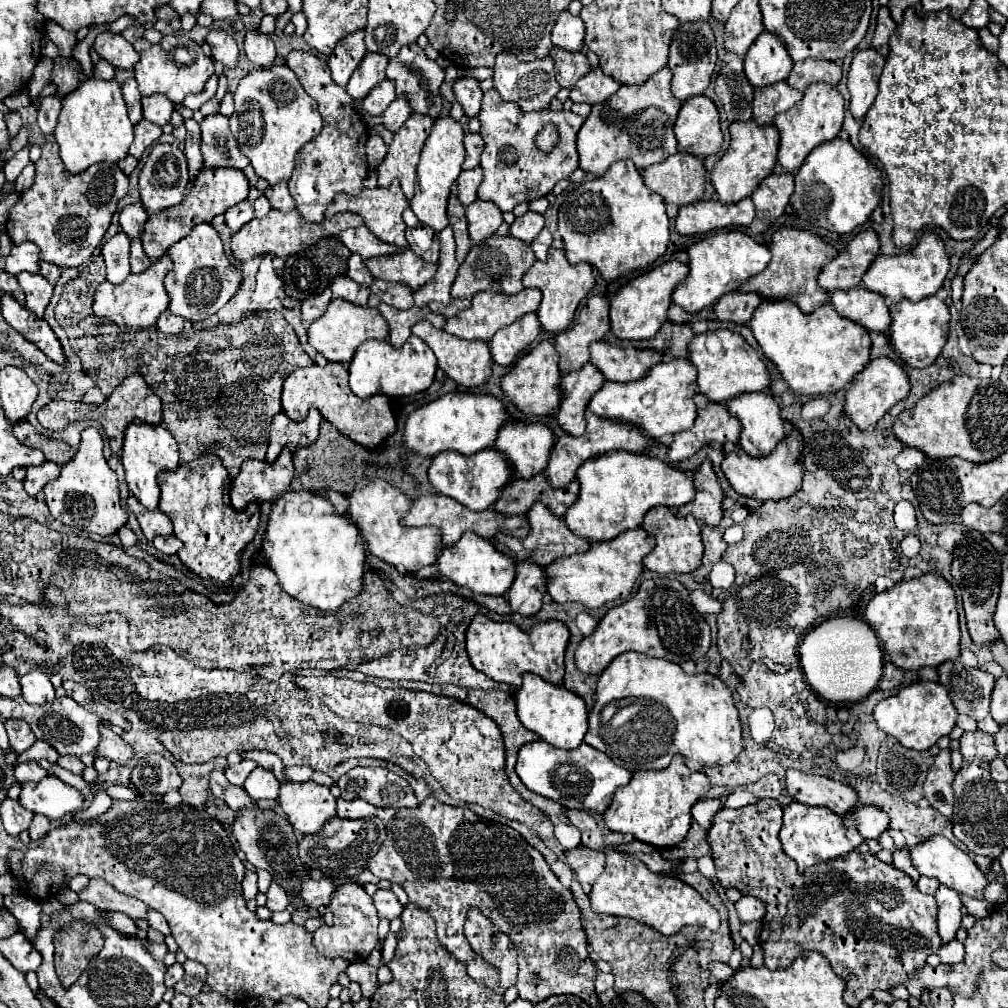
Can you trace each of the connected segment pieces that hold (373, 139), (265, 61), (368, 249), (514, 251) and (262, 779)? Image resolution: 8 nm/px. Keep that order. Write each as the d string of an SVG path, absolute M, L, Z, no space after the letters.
M370 136L368 138L368 144L366 144L366 156L368 156L368 164L370 164L370 170L376 170L384 158L386 158L386 144L380 136Z
M248 32L244 40L244 50L248 60L258 66L258 68L270 68L276 58L276 48L270 36L258 34L258 32Z
M366 226L350 228L350 230L342 232L340 240L344 242L344 246L350 252L360 254L362 260L368 260L368 258L374 258L374 256L388 256L388 254L402 252L402 248L394 248L390 244L382 244L380 240L376 240L376 236Z
M494 234L488 240L472 246L466 260L460 264L458 276L452 284L452 298L472 298L474 294L478 294L482 290L514 296L520 290L524 290L522 276L534 262L536 262L536 258L534 258L530 244L526 244L518 238L512 238L512 236L502 238L502 236Z
M256 768L252 770L252 774L246 778L246 784L244 784L244 790L254 798L272 798L276 800L278 798L278 790L280 790L280 782L276 780L276 776L266 770L266 768Z

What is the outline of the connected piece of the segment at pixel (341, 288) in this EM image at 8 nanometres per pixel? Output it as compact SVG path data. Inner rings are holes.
M336 276L330 290L332 290L332 300L342 298L356 306L366 306L366 302L368 302L368 286L360 286L354 280L350 280L348 276Z

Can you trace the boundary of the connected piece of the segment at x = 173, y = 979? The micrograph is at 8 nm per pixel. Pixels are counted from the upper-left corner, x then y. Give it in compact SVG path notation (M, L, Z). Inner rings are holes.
M174 964L174 966L170 966L170 968L166 970L166 980L164 980L166 988L174 988L174 984L176 984L182 976L184 976L184 968L182 968L182 964Z

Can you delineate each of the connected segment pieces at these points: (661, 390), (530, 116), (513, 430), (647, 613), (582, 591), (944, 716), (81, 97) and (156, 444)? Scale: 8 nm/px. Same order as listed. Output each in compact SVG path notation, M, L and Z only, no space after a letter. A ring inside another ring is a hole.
M674 358L670 362L660 362L654 366L648 376L636 382L606 382L590 400L588 408L602 416L620 420L640 428L650 438L674 436L682 430L688 430L696 418L696 404L694 394L698 392L696 386L696 368L688 362L688 358Z
M490 90L484 94L482 100L482 112L478 116L478 120L482 122L482 130L480 136L484 138L484 152L482 152L482 170L484 170L484 180L478 188L478 198L480 200L488 200L492 204L498 206L500 212L512 212L516 204L520 202L532 202L538 198L544 198L546 194L552 192L552 188L556 186L556 182L560 182L562 178L568 178L576 168L578 168L578 152L576 152L576 134L580 130L580 126L584 124L582 116L576 116L570 110L560 110L560 112L552 112L552 110L542 110L542 112L528 112L524 114L518 104L512 102L504 102L496 90ZM544 124L556 124L558 132L560 132L560 142L558 146L550 152L544 154L536 148L534 144L534 136L544 128Z
M510 422L500 430L496 448L508 456L520 478L532 478L544 472L554 442L554 432L542 422Z
M644 580L634 598L608 610L596 632L578 644L576 666L584 674L602 674L616 656L628 650L682 664L686 660L698 660L706 656L710 642L712 638L708 622L696 612L690 602L690 592L678 580Z
M634 528L622 532L618 538L608 542L596 542L584 554L574 554L554 564L546 566L548 574L548 594L564 604L564 602L580 602L586 608L600 608L612 600L626 600L638 576L644 570L642 558L654 548L654 536L650 536L644 528Z
M916 682L902 688L896 696L890 696L876 704L874 718L878 728L890 736L894 736L904 748L912 750L928 750L942 736L948 736L956 724L958 712L942 684L936 682Z
M88 78L62 100L62 114L54 130L60 158L70 174L84 172L96 162L120 162L132 144L132 124L126 114L120 84L116 80Z
M130 424L126 428L124 436L124 448L122 448L122 462L126 470L126 484L130 488L130 494L140 500L142 506L150 510L158 510L158 474L164 470L178 468L180 456L178 456L178 444L174 436L166 430L164 424L160 426L148 426L148 424Z

